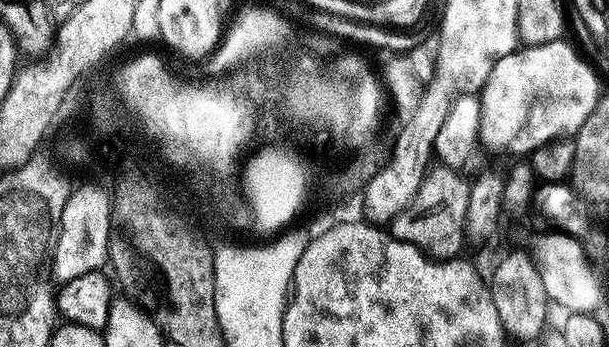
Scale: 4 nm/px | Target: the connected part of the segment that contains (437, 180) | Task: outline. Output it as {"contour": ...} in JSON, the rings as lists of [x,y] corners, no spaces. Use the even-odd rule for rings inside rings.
{"contour":[[[433,165],[426,170],[423,181],[411,197],[411,201],[391,221],[391,233],[399,241],[415,245],[424,255],[431,259],[456,259],[462,254],[461,246],[467,240],[467,209],[469,201],[470,180],[461,176],[460,170],[444,165]]]}

